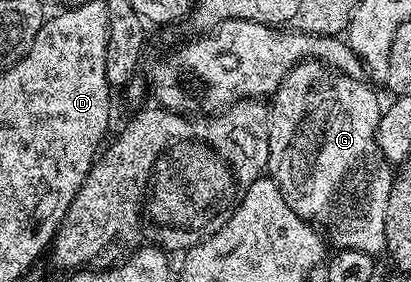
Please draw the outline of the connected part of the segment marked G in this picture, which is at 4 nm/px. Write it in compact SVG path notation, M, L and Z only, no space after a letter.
M315 60L296 65L270 98L267 173L278 184L282 200L300 218L319 224L336 250L357 250L373 256L386 251L386 200L390 200L394 170L376 144L381 113L382 102L364 80L331 70Z

